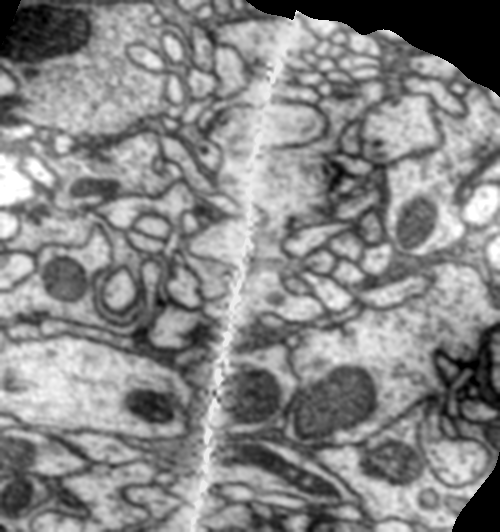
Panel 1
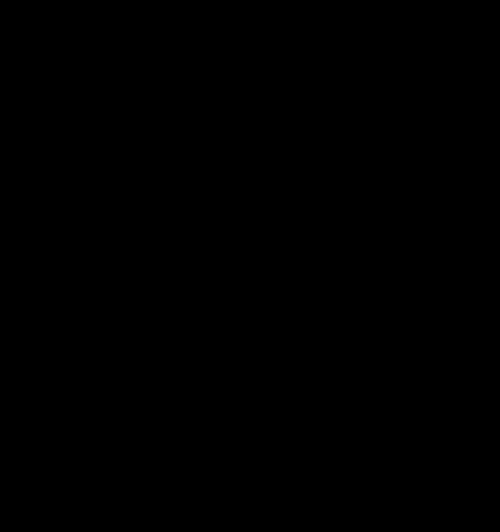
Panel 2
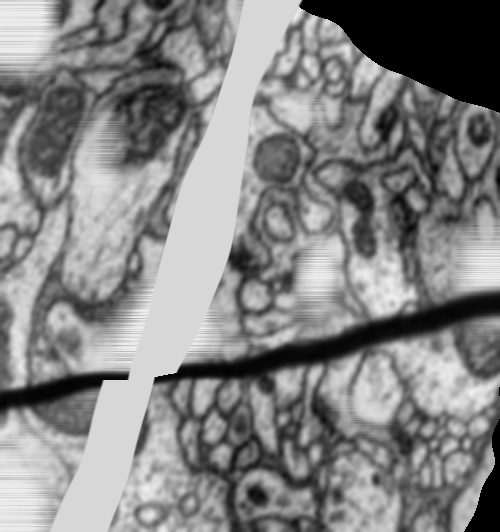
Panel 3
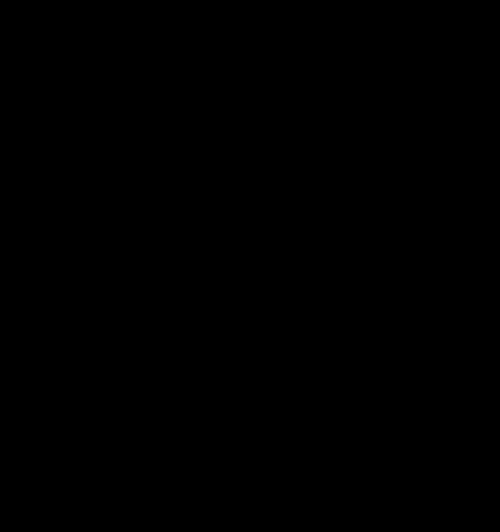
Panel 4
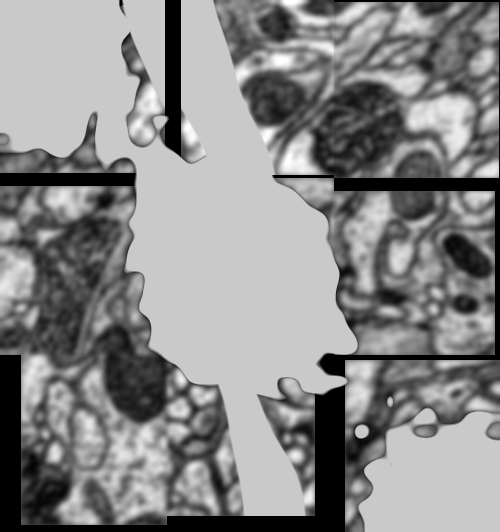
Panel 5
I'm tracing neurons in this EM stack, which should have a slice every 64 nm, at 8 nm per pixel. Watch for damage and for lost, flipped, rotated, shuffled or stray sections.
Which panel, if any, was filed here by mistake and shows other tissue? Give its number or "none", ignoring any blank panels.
none

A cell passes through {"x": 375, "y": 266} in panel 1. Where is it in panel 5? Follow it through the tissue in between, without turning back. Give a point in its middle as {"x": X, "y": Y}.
{"x": 175, "y": 434}

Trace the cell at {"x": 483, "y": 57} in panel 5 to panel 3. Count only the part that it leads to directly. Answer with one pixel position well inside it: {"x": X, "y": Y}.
{"x": 226, "y": 40}

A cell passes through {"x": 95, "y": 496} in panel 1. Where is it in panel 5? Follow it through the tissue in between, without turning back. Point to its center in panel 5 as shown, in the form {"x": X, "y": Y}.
{"x": 135, "y": 129}

